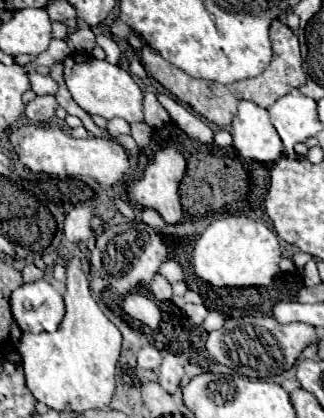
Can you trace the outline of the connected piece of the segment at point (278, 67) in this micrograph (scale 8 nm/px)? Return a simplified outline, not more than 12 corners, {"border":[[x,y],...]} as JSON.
{"border":[[271,26],[273,60],[245,80],[245,98],[269,108],[305,84],[299,40]]}

